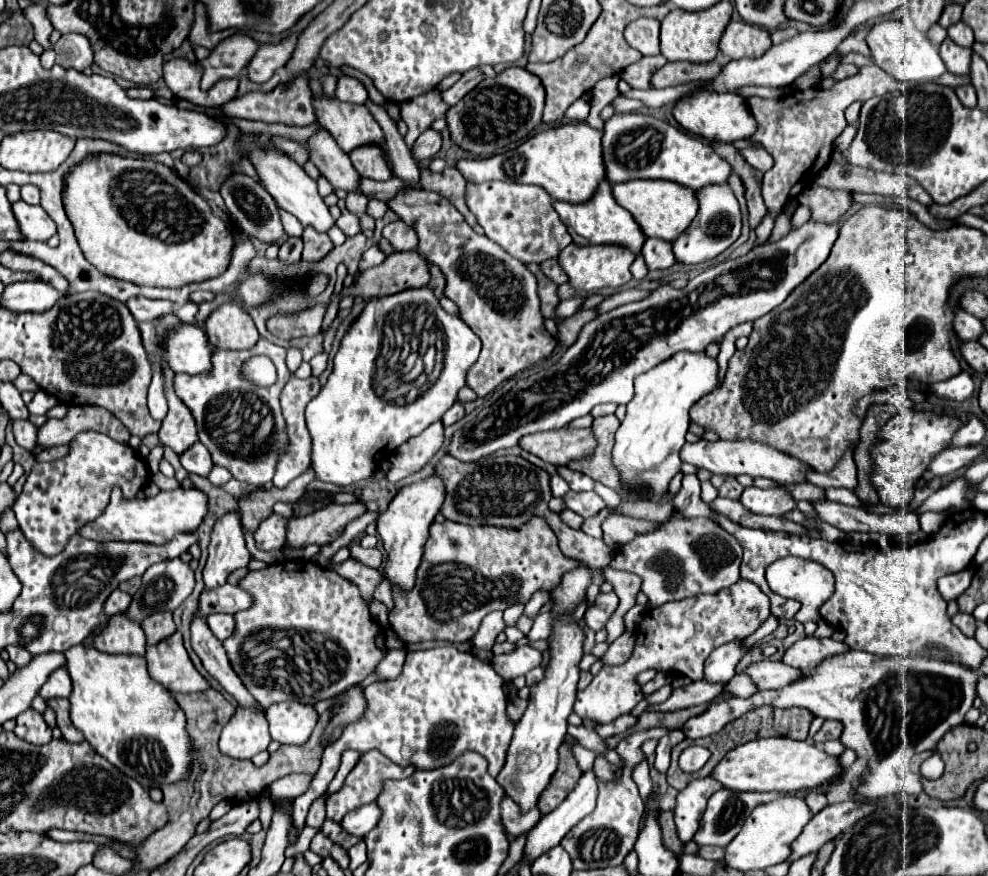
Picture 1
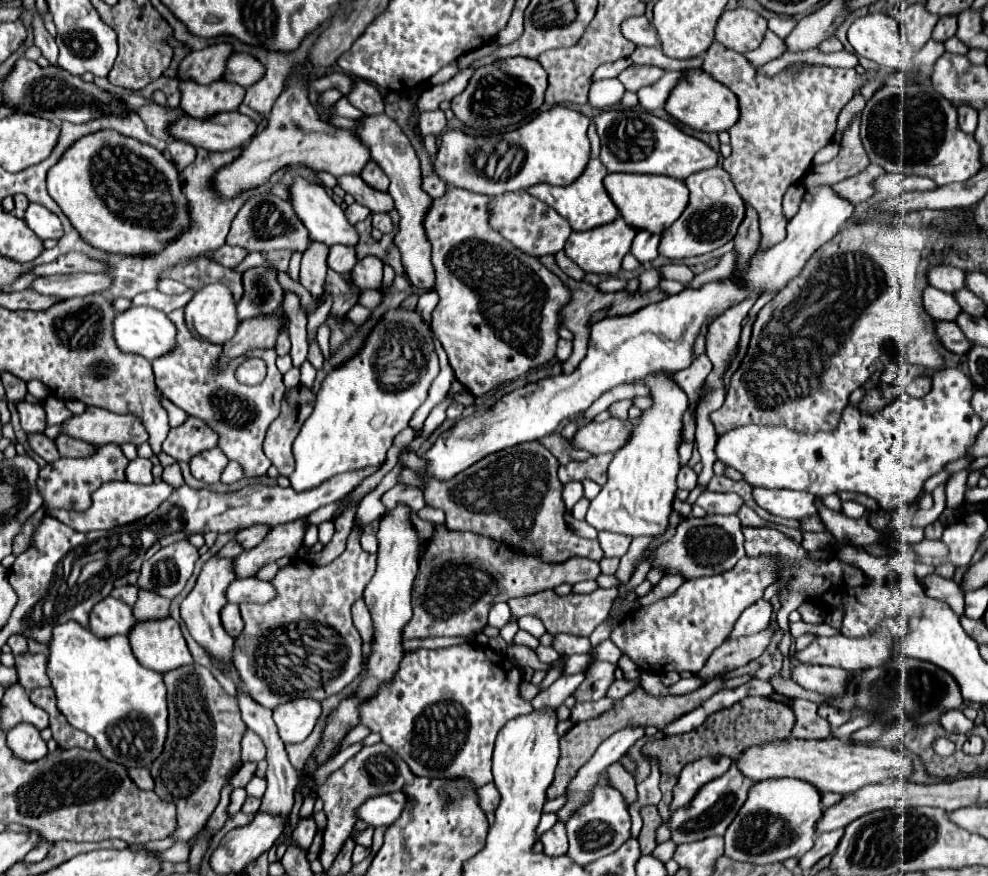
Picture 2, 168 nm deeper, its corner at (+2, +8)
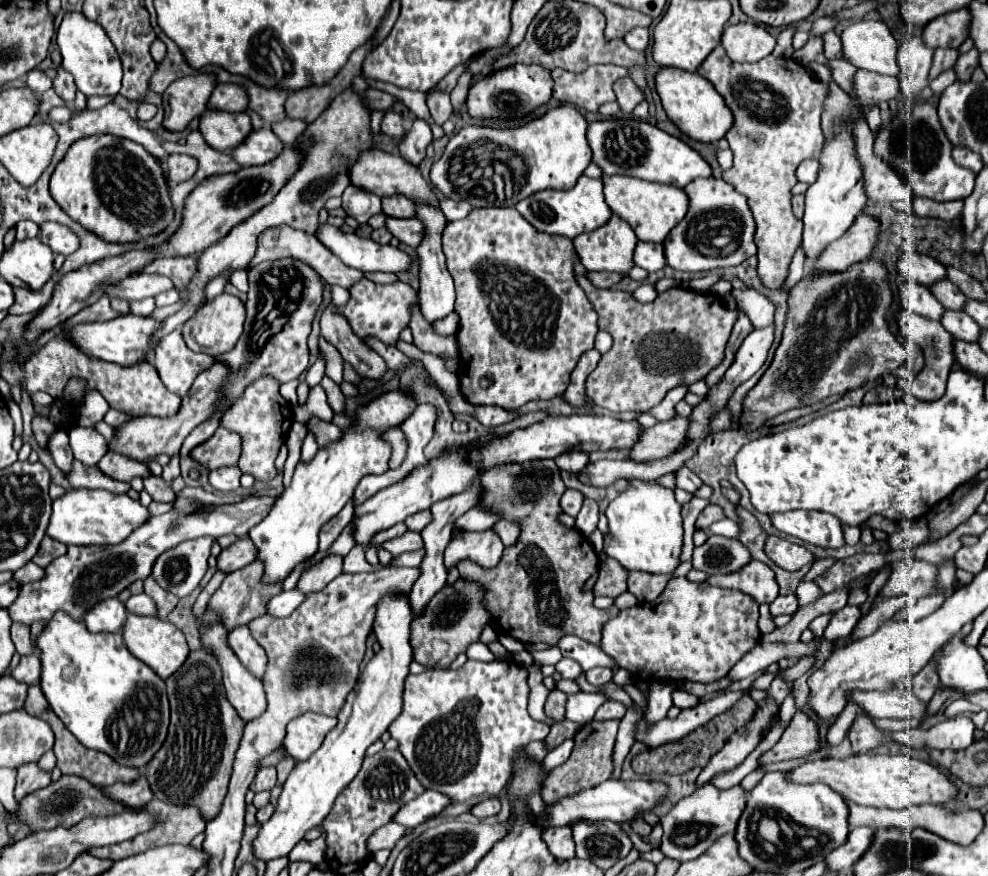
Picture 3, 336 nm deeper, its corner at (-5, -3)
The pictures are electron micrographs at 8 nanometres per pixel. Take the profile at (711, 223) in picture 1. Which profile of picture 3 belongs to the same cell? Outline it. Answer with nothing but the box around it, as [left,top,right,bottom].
[664,179,756,271]

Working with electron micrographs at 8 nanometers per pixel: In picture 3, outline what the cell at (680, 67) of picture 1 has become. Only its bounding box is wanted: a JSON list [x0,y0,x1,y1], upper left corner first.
[614,77,644,113]

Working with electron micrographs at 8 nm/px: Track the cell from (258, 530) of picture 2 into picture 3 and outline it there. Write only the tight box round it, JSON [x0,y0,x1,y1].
[218,537,258,573]

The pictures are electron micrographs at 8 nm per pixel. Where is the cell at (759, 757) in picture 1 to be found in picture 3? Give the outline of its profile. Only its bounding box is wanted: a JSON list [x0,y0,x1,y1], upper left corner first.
[786,755,956,809]

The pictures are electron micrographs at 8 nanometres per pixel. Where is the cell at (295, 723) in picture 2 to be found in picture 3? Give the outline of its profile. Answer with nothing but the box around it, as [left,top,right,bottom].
[284,713,336,761]

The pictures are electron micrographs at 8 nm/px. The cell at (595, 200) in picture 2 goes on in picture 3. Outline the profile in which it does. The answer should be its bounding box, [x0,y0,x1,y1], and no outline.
[516,175,612,239]

